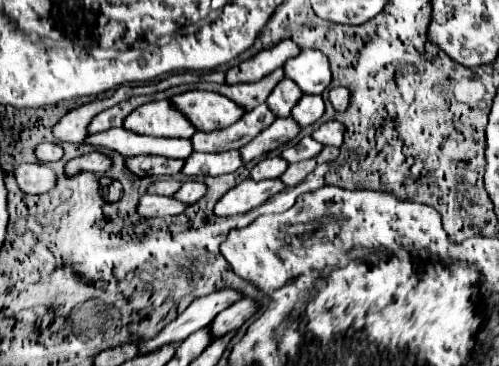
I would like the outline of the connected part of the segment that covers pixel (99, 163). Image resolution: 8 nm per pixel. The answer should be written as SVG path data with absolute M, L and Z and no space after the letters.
M92 151L88 155L82 155L78 159L72 159L68 161L66 165L66 173L68 175L76 175L80 171L90 171L90 173L104 173L112 167L112 159L104 153L98 153L98 151Z

